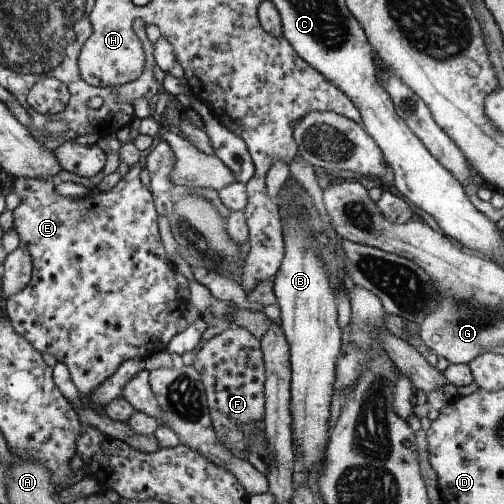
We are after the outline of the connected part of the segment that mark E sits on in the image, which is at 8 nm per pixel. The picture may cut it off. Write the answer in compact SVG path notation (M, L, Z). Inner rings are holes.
M139 164L131 168L129 173L120 179L120 181L110 191L100 191L86 194L80 199L71 199L63 197L54 192L56 182L54 177L47 179L15 179L13 182L13 192L22 198L21 204L13 210L13 227L20 235L20 247L25 248L32 256L34 270L31 272L31 282L21 291L11 294L7 298L8 322L15 331L23 336L32 346L41 353L48 352L52 354L58 362L63 362L68 367L72 382L82 394L94 391L99 385L110 379L124 362L130 359L145 359L149 354L157 353L166 348L168 342L174 338L178 332L178 324L182 320L182 300L178 298L178 282L174 276L174 270L168 270L168 260L166 252L160 240L158 232L158 214L154 208L155 200L152 200L150 190L140 181L139 173L142 170Z

